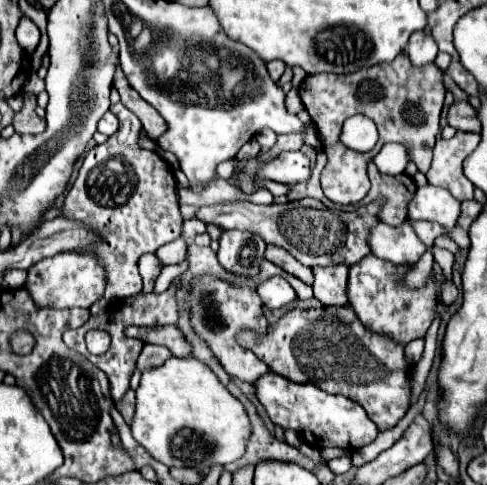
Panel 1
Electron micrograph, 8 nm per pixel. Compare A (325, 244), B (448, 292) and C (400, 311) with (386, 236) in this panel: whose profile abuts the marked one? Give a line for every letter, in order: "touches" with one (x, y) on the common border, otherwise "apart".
A: touches (368, 235)
B: apart
C: touches (388, 261)

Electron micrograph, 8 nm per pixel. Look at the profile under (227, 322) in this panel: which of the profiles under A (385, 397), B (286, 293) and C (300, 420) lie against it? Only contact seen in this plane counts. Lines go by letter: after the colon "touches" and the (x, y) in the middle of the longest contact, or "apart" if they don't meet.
A: touches (251, 349)
B: touches (259, 297)
C: touches (261, 375)

